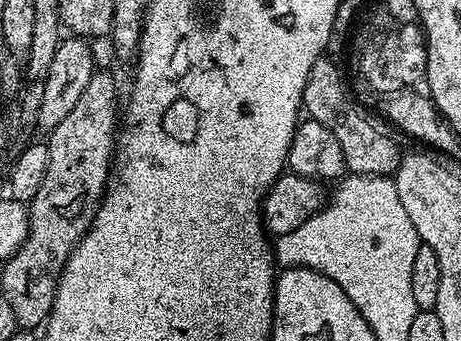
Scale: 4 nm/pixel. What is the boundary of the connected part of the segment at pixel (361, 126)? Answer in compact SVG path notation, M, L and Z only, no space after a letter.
M321 56L314 64L312 71L308 73L302 103L307 117L318 124L326 124L326 128L334 132L338 145L342 148L344 165L348 174L395 175L400 166L402 149L400 150L399 144L392 139L393 131L387 125L379 126L375 122L377 119L361 105L353 87L352 90L348 87L343 72L336 65L333 59Z

